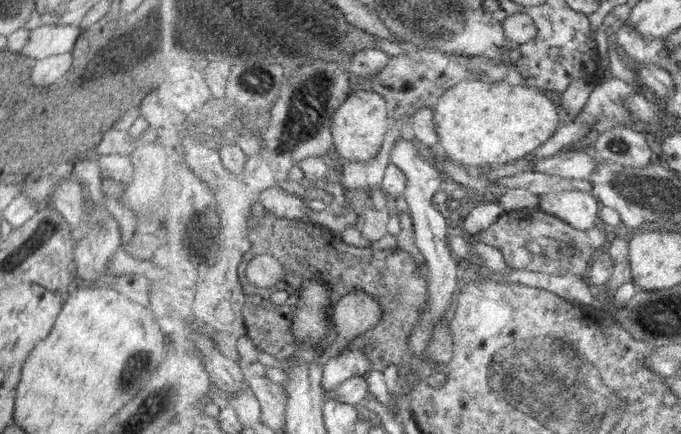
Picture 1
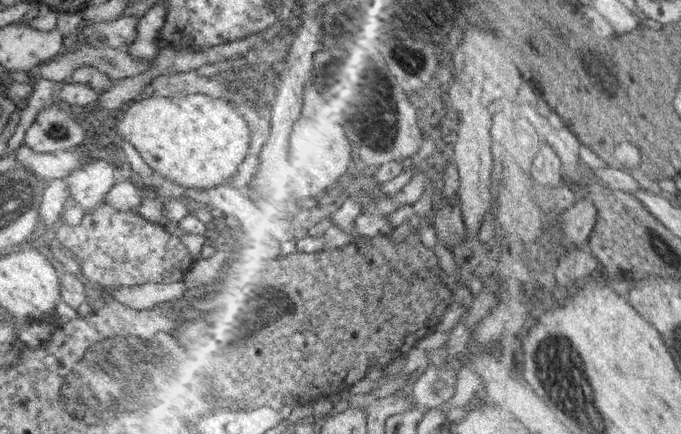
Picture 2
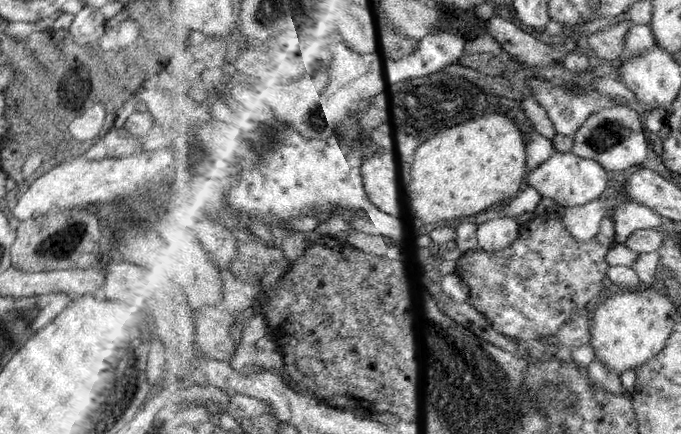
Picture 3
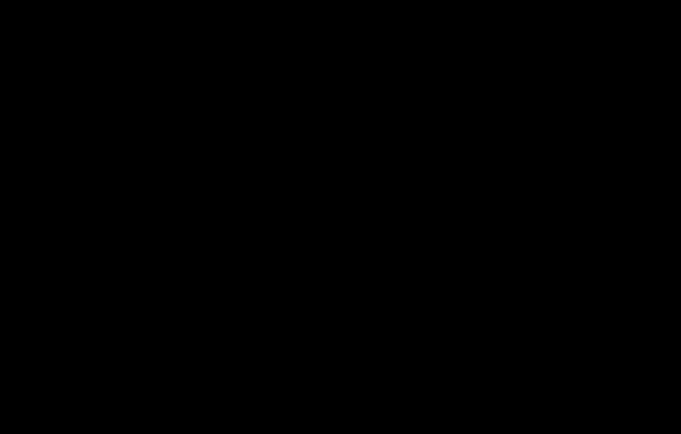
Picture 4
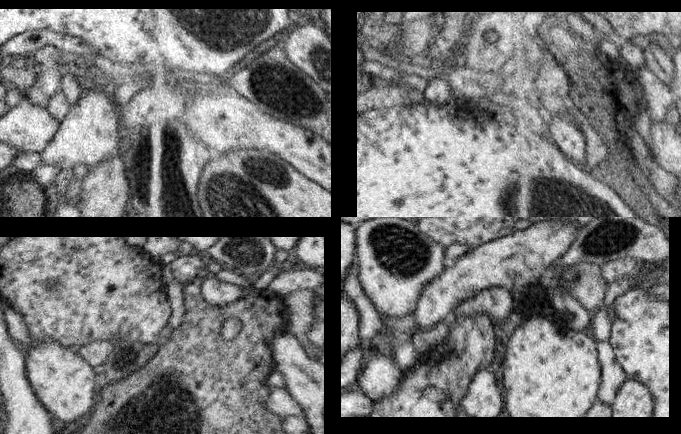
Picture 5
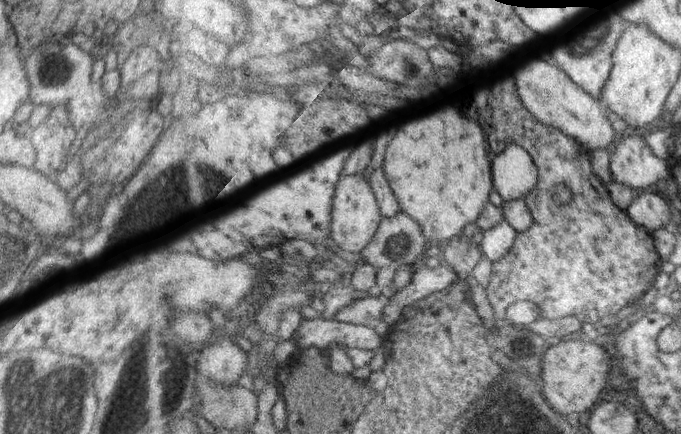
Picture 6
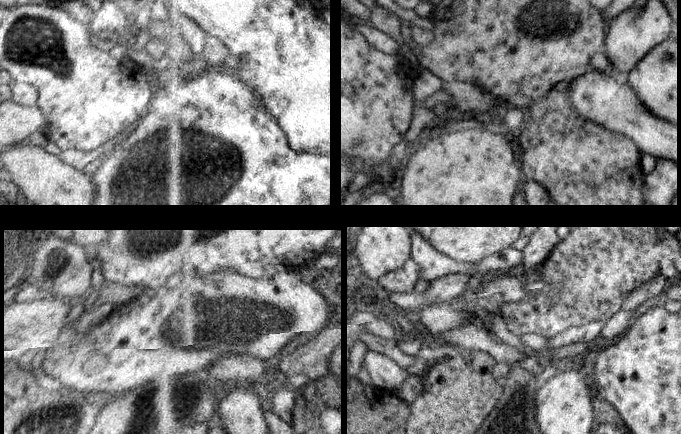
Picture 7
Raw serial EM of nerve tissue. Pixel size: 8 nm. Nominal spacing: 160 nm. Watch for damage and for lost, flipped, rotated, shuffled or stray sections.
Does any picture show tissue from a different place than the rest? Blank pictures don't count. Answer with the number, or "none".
none

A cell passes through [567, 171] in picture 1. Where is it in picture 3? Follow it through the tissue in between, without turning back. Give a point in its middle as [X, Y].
[645, 187]

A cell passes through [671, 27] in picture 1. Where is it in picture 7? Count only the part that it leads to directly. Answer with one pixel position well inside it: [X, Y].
[659, 189]

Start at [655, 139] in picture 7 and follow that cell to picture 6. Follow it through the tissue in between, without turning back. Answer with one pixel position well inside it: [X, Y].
[551, 97]

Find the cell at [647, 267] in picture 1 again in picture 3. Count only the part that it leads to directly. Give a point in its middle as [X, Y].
[629, 330]

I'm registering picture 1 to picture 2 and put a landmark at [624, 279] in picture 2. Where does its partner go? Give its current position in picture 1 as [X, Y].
[66, 298]

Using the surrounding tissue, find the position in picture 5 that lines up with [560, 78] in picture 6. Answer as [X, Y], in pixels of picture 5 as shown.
[420, 281]

